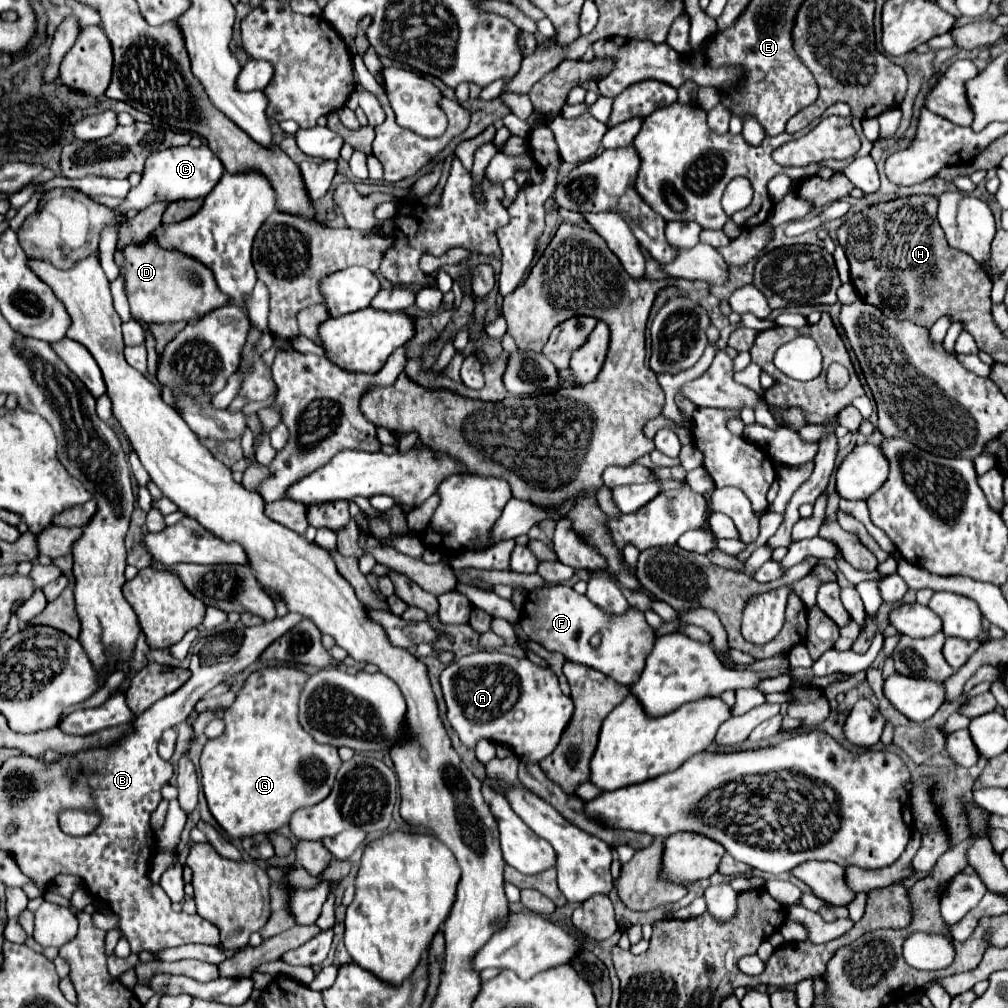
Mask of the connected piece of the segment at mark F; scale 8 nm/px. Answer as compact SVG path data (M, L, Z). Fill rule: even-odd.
M565 584L543 586L539 590L529 592L527 602L521 610L519 624L521 624L521 632L529 640L539 642L547 650L561 652L571 662L579 662L589 668L595 668L625 686L639 680L645 668L645 658L649 656L657 640L655 630L647 624L645 614L639 608L629 606L627 612L613 614L593 604L587 596L577 594L571 586ZM593 634L601 634L601 644L597 648L589 644L589 638Z

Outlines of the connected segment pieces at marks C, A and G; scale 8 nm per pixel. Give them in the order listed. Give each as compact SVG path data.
M203 144L201 148L179 146L179 148L167 148L167 150L155 152L145 162L141 184L137 188L131 188L131 192L127 194L127 200L119 208L115 208L115 212L127 212L129 208L145 210L147 206L155 202L205 198L213 190L213 186L219 182L223 172L225 170L223 170L221 160L211 152L207 144Z
M481 650L451 662L441 672L441 688L447 702L447 718L463 746L475 748L479 740L497 742L497 746L509 748L519 760L533 764L539 764L555 750L573 714L573 700L559 690L557 676L549 668L539 668L529 658L513 658L499 650Z
M277 664L265 666L249 674L239 688L235 702L223 712L225 730L219 738L209 740L201 752L201 784L211 814L229 838L245 838L259 832L275 832L289 824L291 814L297 808L313 806L325 800L333 788L335 774L341 768L337 748L331 744L319 744L307 734L297 720L297 704L301 690L309 674L297 666Z

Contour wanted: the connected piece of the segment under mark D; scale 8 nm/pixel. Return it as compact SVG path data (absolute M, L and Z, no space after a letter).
M147 236L143 242L133 242L123 248L125 264L121 276L125 278L125 292L131 306L131 316L143 322L181 322L205 316L207 312L225 306L229 300L219 290L213 272L197 258L177 250L165 250L155 242L155 236Z

